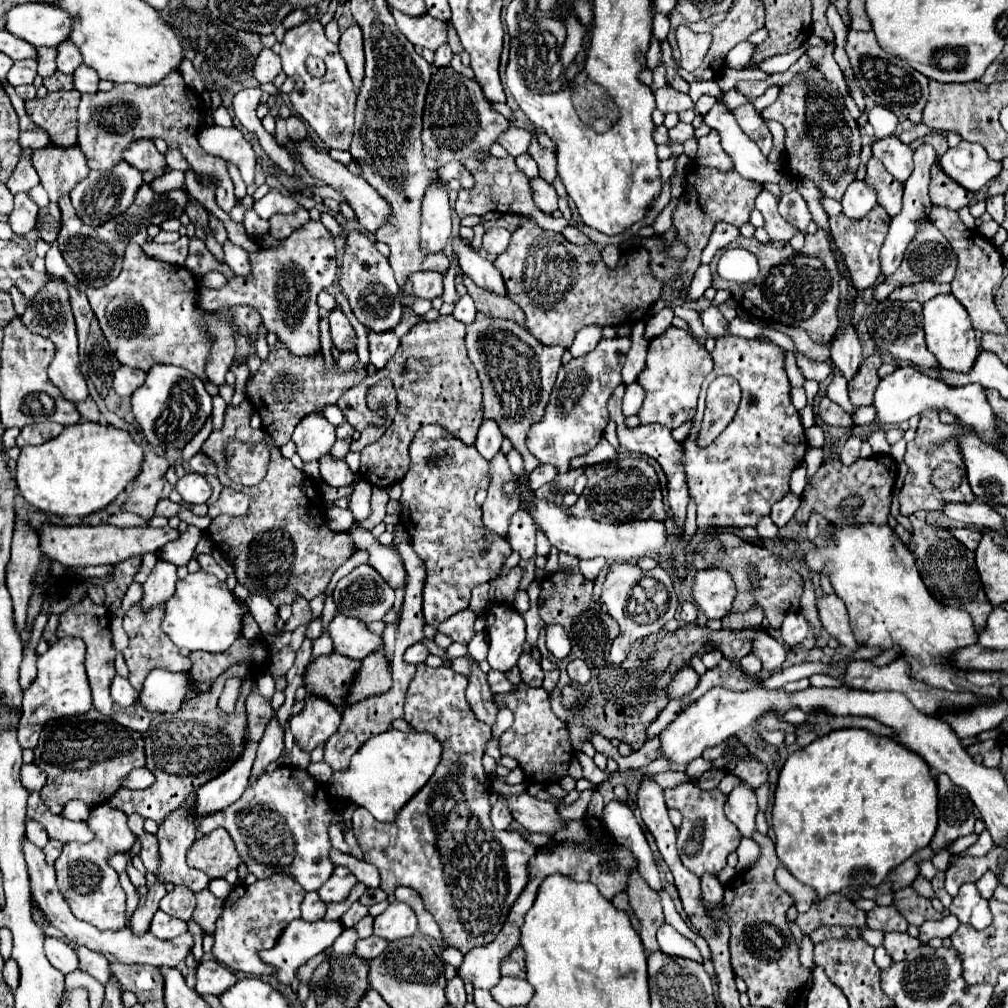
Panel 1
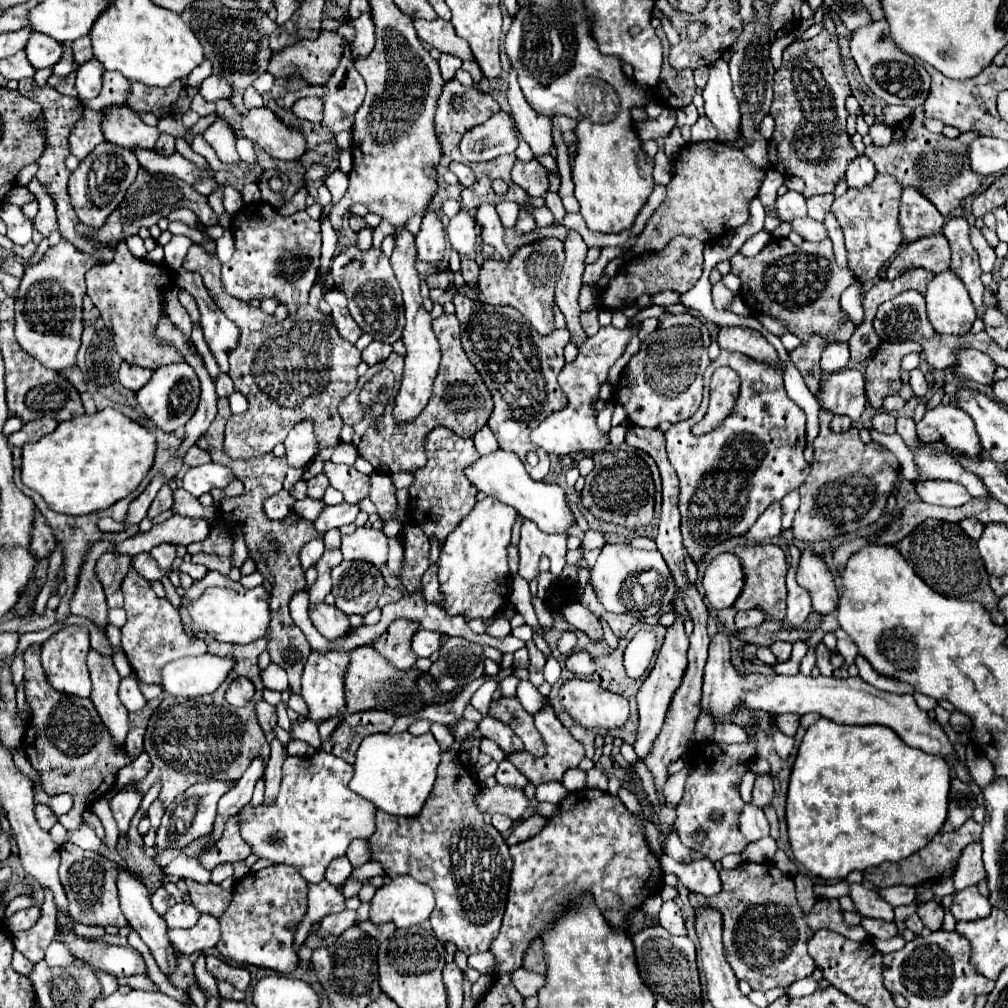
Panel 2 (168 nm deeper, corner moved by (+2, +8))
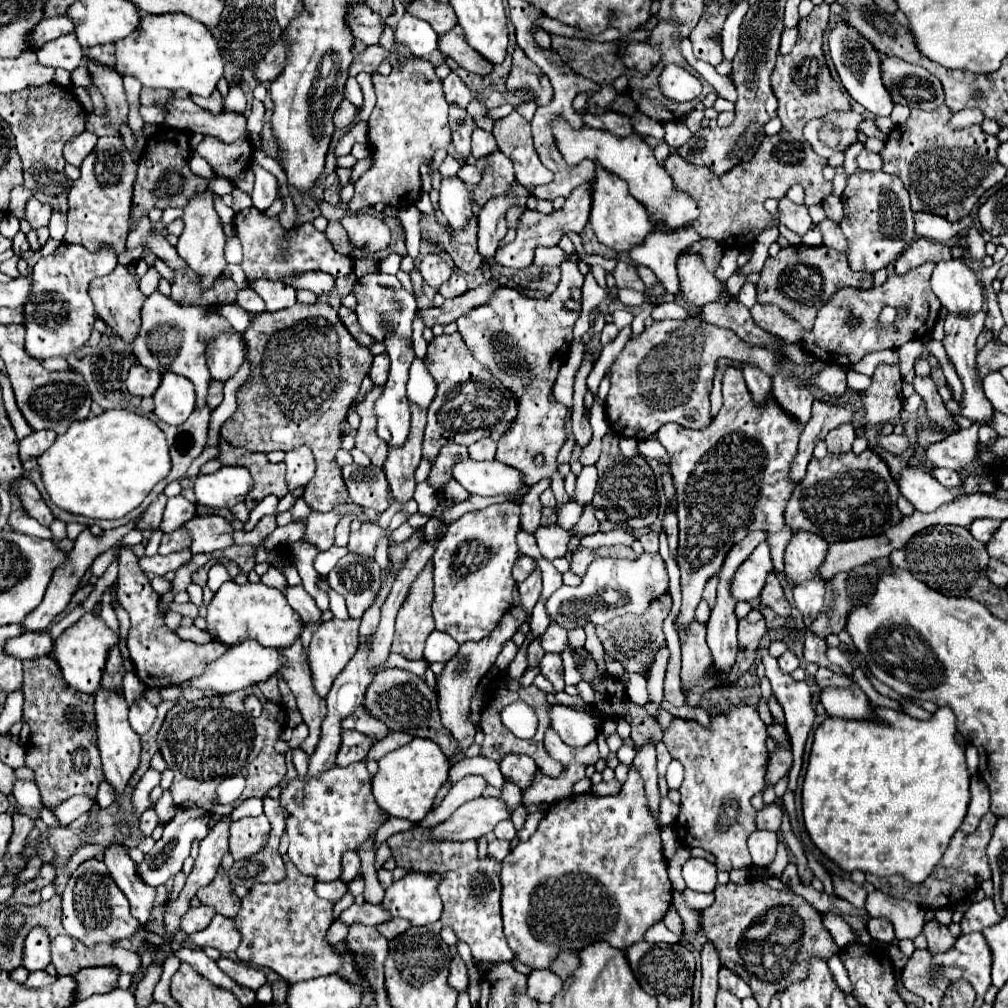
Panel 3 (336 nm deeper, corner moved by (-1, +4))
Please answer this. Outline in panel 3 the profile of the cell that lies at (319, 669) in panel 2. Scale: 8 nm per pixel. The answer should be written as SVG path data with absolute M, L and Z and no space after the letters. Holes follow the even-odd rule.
M331 619L321 623L313 633L311 649L309 649L309 665L313 673L315 689L321 697L325 697L335 681L335 677L343 671L349 659L357 651L357 631L359 619Z

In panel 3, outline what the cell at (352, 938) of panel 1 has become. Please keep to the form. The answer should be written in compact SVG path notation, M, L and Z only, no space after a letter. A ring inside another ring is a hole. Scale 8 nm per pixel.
M367 875L365 877L365 901L367 903L381 903L383 901L383 895L385 895L385 889L379 885L377 877L375 875Z

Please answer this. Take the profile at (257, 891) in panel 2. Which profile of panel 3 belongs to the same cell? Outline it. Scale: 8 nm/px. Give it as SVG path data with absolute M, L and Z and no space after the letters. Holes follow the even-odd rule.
M287 861L287 875L279 883L257 883L241 901L241 913L235 917L241 929L241 945L237 957L253 967L267 967L281 975L289 985L299 981L333 975L341 969L339 951L327 943L325 935L333 915L333 901L325 901L315 893L315 881Z

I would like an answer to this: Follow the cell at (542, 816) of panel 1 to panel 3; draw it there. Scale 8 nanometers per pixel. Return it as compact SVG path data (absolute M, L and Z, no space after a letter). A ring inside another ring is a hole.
M477 797L461 805L449 819L431 827L431 835L437 841L477 841L491 833L499 821L509 817L511 813L501 799Z

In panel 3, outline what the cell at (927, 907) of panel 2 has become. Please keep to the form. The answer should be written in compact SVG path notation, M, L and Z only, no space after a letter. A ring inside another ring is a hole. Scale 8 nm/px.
M931 921L923 927L923 935L929 941L929 953L945 953L955 945L955 937L949 933L947 925Z

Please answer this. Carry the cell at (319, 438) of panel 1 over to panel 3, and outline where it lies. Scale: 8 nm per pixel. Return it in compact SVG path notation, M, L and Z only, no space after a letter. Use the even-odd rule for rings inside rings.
M297 447L289 453L285 453L287 463L287 487L289 491L295 491L299 487L307 487L307 483L315 475L315 459L309 447Z

